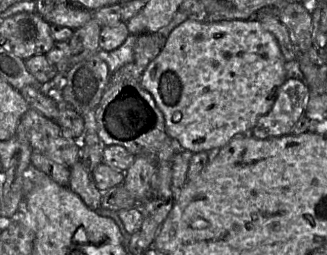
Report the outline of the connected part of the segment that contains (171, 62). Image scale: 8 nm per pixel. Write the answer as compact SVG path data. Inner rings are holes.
M188 18L171 32L160 54L148 65L142 75L141 86L153 96L157 106L163 113L166 133L172 140L177 140L183 150L188 150L193 154L202 151L208 152L214 148L224 147L235 135L249 134L257 120L271 110L279 87L287 80L284 68L285 62L286 60L274 35L265 30L255 18L220 22L208 22L204 19Z

